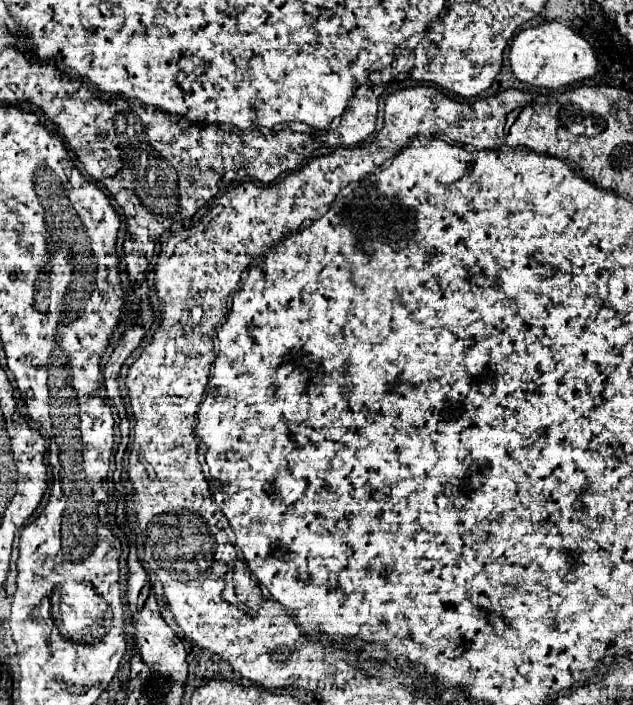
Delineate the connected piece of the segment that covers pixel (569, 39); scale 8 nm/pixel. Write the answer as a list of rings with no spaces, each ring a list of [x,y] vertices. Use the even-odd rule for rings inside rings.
[[[545,22],[535,28],[521,30],[511,44],[511,70],[521,82],[531,86],[561,88],[599,72],[599,58],[595,48],[561,22]]]

